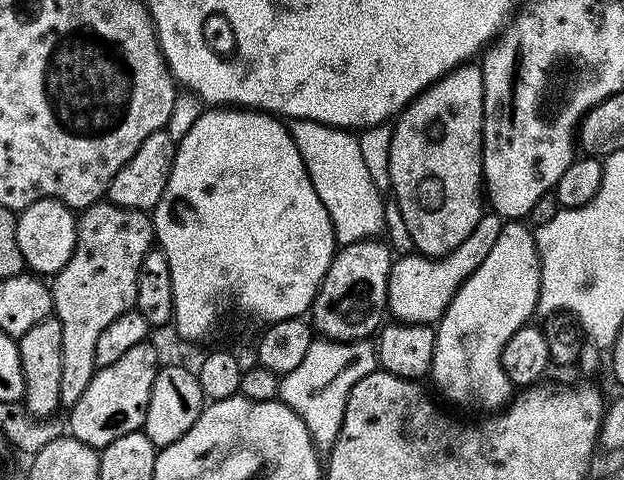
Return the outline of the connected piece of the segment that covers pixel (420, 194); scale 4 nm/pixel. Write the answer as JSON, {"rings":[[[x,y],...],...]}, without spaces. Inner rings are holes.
{"rings":[[[467,62],[441,76],[419,96],[414,97],[393,121],[388,170],[390,188],[402,215],[402,224],[421,255],[445,258],[480,222],[484,214],[484,181],[482,178],[482,115],[484,82],[477,63]]]}

